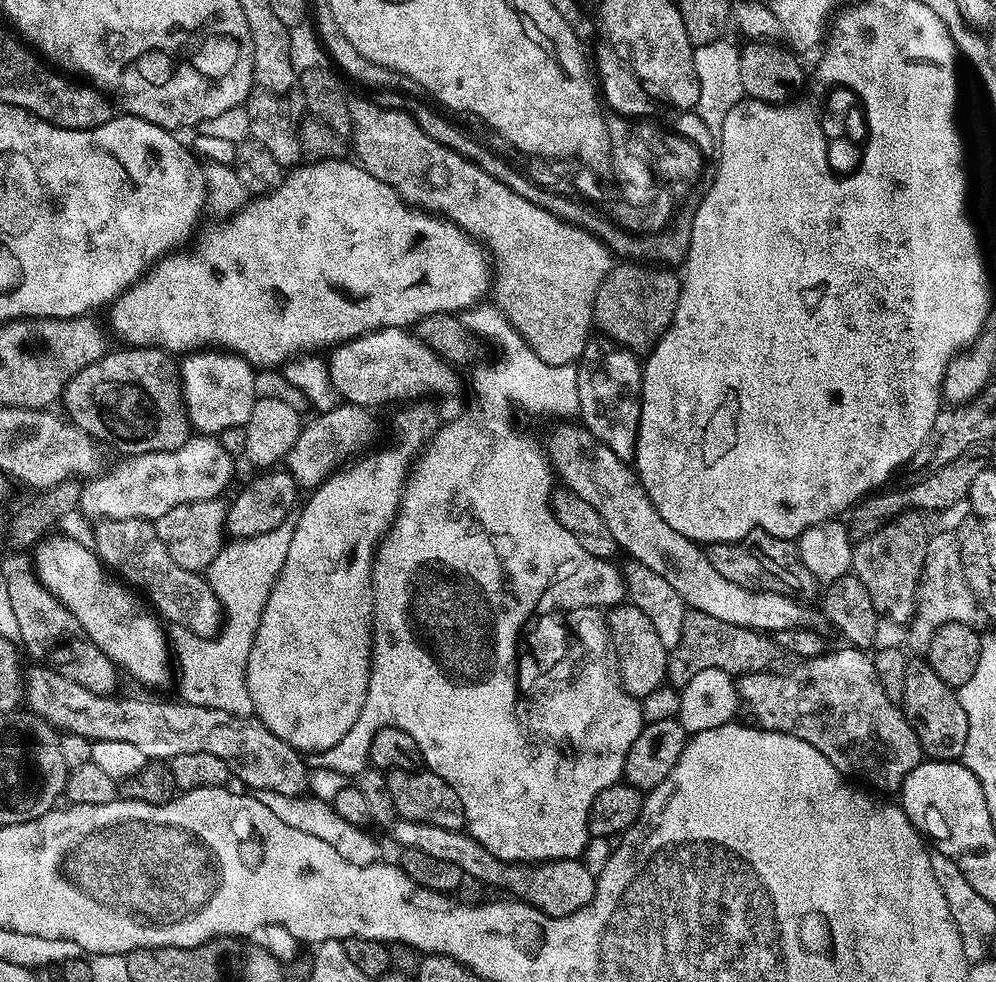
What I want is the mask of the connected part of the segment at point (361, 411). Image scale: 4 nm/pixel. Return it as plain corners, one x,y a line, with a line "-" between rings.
347,402
337,403
330,411
313,415
313,420
301,427
286,457
286,471
292,481
301,489
311,490
325,476
337,471
349,459
347,456
367,438
372,428
372,416
369,409

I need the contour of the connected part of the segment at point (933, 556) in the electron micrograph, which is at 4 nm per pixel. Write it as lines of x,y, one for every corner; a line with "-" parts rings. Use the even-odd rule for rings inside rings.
955,531
940,532
929,535
926,546
926,562
924,573
920,575
920,590
916,594
916,613
907,625
908,640
912,643
913,653
927,653
930,638
942,626
947,624
977,623
978,605
970,586
966,582
966,574
962,574
962,558
958,550

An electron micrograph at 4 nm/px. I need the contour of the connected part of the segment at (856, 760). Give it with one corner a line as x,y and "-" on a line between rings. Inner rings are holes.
843,647
837,652
829,650
823,656
800,660
789,672
769,670
739,677
736,693
740,695
743,715
748,715
747,719
765,732
785,732
788,736
802,738
802,742
810,742
810,746
817,748
839,772
849,778
865,780
860,782
873,784
868,785
873,789
899,789
904,776
922,762
920,743
904,716
903,708
886,698
886,690
882,690
882,682
878,682
878,674
874,670
872,656
862,648

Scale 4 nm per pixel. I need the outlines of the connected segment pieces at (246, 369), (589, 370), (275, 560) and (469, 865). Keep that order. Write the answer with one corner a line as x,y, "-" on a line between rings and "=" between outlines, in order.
194,350
181,359
178,371
189,425
197,433
217,436
225,429
243,427
248,423
258,399
258,391
256,392
255,369
242,357
223,350
=
607,338
589,339
582,350
578,374
578,416
583,427
598,442
602,442
618,458
629,462
636,458
636,439
640,425
640,391
642,390
642,360
637,353
=
295,519
283,520
278,527
266,534
251,536
245,540
233,539
232,544
225,543
215,558
208,563
206,579
209,587
220,603
222,623
220,631
214,636
196,636
193,632
185,632
182,626
171,625
167,629
166,636
170,641
170,656
174,661
174,680
180,687
179,699
185,704
194,706
206,706
210,710
226,710
232,716
243,716
248,704
248,691
246,690
246,678
244,670
250,646
254,644
254,634
258,630
258,622
262,618
262,610
266,598
270,594
273,582
280,573
280,565
284,558
284,551
288,549
290,538
296,529
=
403,818
393,819
390,827
392,827
392,836
397,840
397,845
400,848
422,850
422,854
430,854
430,858
438,858
442,862
454,862
454,866
458,866
461,873
468,875
469,872
470,875
478,880
494,880
510,891
507,893
510,893
515,899
530,905
532,908
537,908
539,912
544,912
547,916
569,916
578,910
582,910
582,906
586,906
594,898
597,873
589,869
583,859
505,862
497,860
496,857
489,854
473,836
469,836
467,831
464,830
458,832
442,830
442,826
430,826
426,822
414,822

